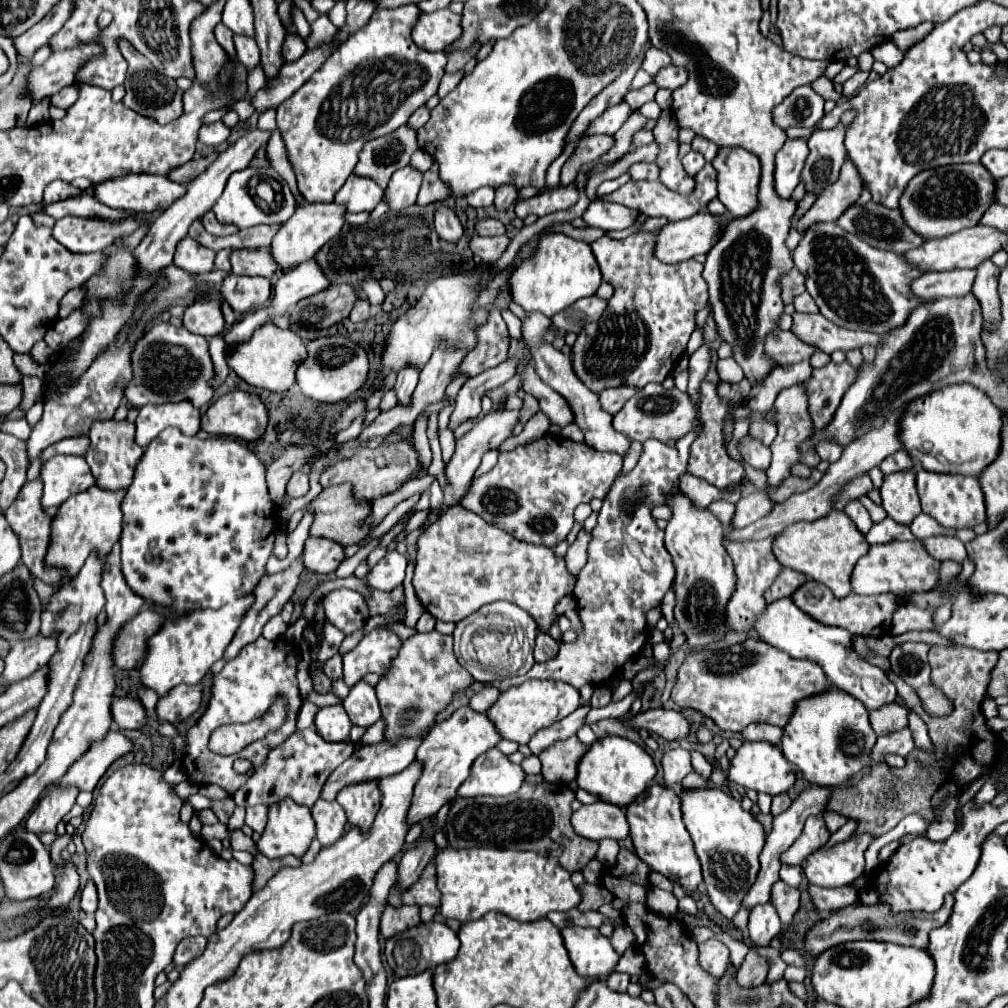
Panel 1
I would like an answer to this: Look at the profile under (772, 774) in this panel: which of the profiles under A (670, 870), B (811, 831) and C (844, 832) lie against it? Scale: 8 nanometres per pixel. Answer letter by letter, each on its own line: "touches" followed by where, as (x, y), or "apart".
A: apart
B: apart
C: apart

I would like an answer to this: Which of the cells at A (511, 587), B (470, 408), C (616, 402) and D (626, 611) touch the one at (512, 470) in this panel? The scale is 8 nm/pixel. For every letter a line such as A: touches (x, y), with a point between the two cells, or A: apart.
A: touches (502, 528)
B: apart
C: apart
D: touches (611, 485)

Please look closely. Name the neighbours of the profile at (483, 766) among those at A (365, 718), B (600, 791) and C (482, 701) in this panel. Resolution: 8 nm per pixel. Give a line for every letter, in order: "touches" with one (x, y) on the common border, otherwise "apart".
A: apart
B: apart
C: apart

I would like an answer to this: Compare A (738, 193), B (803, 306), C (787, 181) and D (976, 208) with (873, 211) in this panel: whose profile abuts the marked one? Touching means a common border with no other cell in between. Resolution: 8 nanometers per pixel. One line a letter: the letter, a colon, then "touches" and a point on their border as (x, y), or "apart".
A: apart
B: apart
C: apart
D: touches (909, 226)

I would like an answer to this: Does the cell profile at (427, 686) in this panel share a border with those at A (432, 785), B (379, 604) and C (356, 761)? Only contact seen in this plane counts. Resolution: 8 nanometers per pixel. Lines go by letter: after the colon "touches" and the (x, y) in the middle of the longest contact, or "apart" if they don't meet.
A: touches (429, 732)
B: apart
C: touches (398, 740)

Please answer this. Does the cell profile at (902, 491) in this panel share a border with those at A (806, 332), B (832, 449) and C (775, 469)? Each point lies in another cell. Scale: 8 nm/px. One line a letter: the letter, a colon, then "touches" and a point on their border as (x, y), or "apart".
A: apart
B: apart
C: apart

